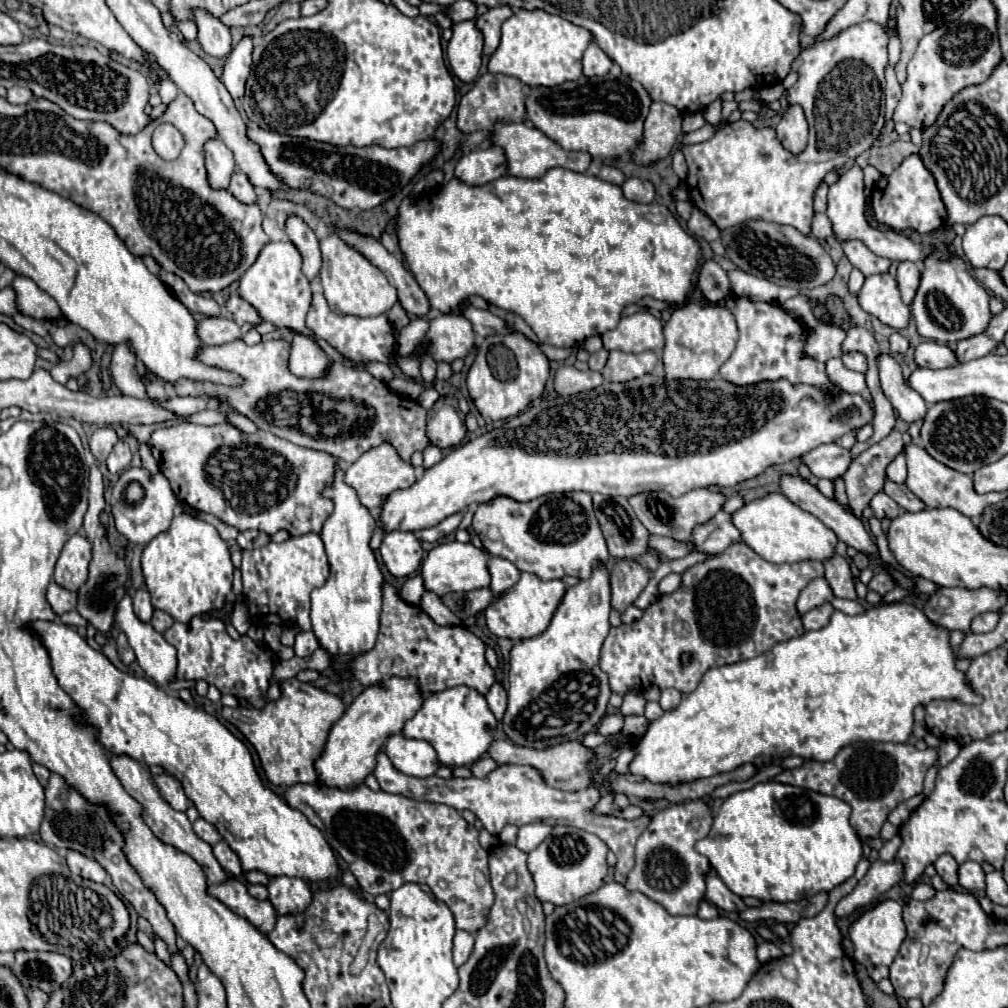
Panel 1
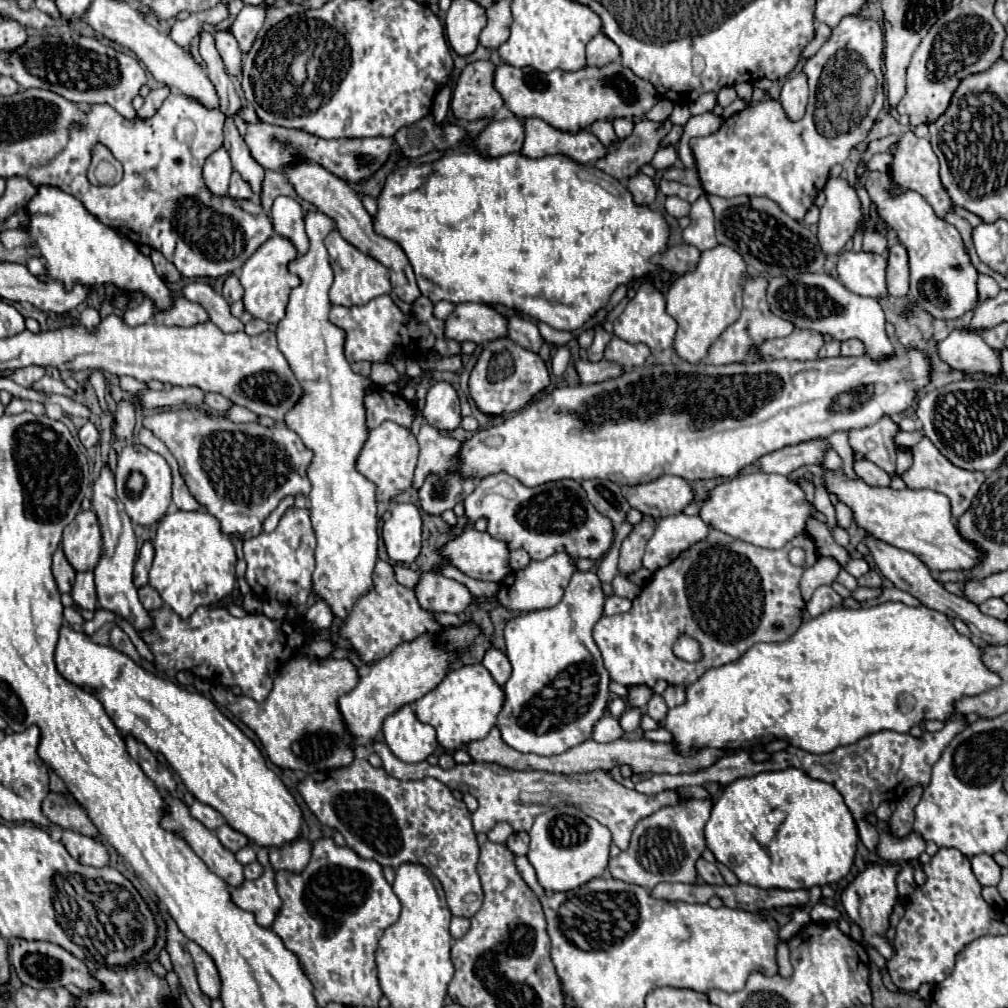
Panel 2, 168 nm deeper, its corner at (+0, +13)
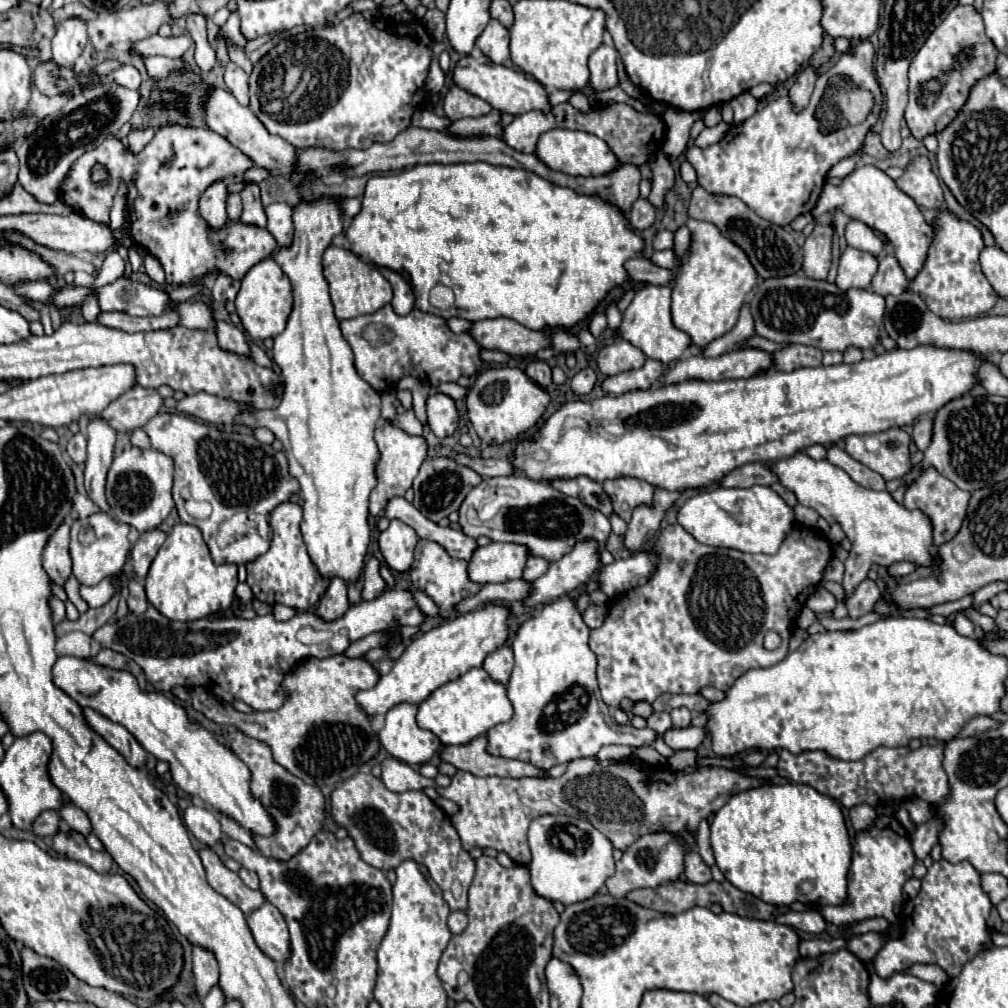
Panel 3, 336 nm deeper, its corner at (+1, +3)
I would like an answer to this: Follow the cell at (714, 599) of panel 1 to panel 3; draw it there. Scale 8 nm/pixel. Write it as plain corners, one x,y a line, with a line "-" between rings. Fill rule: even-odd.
800,523
794,527
776,555
750,555
736,549
700,545
680,525
666,527
652,547
660,553
660,565
652,579
612,599
602,627
590,631
590,649
598,657
598,683
604,703
618,707
624,697
652,703
662,693
692,695
706,685
728,689
744,671
782,661
788,655
794,619
802,601
820,583
824,567
832,557
832,545
826,535
-
770,629
782,635
782,645
776,651
762,647
762,639

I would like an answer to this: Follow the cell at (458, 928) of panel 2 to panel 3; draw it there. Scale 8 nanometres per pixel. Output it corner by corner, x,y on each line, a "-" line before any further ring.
464,911
450,913
450,917
448,917
448,929
452,931
452,935
460,935
466,929
466,925
468,925
468,917
466,917

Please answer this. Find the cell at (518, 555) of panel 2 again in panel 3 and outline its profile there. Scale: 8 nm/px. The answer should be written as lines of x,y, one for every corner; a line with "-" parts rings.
528,557
526,567
524,567
524,573
522,573
522,579
532,583
532,581
536,581
546,569
548,569
548,561
546,561
546,559
540,559
540,557

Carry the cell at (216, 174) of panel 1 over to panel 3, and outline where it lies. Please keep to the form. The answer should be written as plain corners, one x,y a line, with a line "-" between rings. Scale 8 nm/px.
224,179
214,181
200,197
200,215
206,219
210,227
222,227
226,223
226,197
228,187

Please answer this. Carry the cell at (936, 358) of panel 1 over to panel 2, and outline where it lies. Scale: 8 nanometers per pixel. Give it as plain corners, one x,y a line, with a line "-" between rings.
951,331
939,343
939,357
963,373
985,373
991,377
1001,373
1001,351
989,347
975,333

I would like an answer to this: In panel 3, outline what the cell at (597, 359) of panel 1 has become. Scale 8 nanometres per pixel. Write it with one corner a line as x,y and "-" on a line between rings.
590,367
578,371
578,373
572,377
572,389
574,389
574,393
578,393
578,395
590,393
592,387
594,387
594,383
596,383
596,373
594,373
594,369
590,369

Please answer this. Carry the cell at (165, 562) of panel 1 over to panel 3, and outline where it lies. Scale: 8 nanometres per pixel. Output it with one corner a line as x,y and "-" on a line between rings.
178,523
172,527
144,579
148,601
170,621
196,621
200,617
228,609
232,605
236,585
236,565
216,565
202,539
200,529
188,523

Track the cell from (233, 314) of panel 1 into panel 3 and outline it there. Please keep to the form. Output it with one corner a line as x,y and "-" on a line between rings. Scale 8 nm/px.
218,275
214,289
212,289
212,297
218,303
226,303
226,301
234,301
238,291
240,291
240,281
230,279
226,275

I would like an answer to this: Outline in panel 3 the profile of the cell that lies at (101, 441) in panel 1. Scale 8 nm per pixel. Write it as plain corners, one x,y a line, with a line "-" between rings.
76,433
70,441
68,441
68,455
72,457
74,463
82,465
86,461
86,437
82,433

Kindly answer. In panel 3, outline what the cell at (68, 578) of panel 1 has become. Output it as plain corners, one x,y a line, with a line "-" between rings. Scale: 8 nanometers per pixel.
94,513
86,519
76,519
70,531
70,557
72,573
80,585
98,585
104,577
118,573
124,567
126,555
130,551
128,525
118,523
108,513

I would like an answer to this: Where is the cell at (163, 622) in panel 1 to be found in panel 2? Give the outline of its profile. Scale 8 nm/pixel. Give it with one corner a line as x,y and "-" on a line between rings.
143,585
143,587
139,589
139,601
143,603
143,607
145,607
147,611
153,611
153,609
157,609
157,607
163,605
161,597
157,595
157,591
153,591
153,587
149,587
149,585

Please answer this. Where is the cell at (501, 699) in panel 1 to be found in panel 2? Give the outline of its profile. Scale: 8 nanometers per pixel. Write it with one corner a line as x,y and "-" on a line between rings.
489,649
483,657
483,665
489,669
489,673
493,675
493,679
503,687
511,675
511,663
507,659
507,655
501,649

